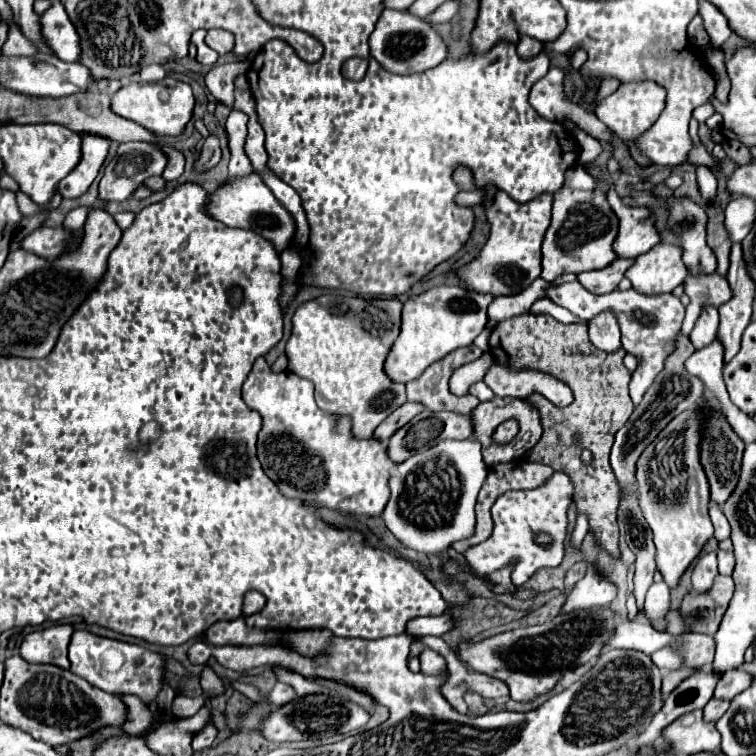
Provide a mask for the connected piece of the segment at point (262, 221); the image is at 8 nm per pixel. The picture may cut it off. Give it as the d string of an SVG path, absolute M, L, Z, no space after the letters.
M253 172L245 178L235 178L229 184L219 186L215 194L211 194L211 204L207 208L213 218L219 222L233 226L233 228L245 228L253 230L265 240L271 240L277 252L283 252L293 244L295 238L295 220L293 216L279 204L279 200L271 194L271 190L263 184L263 180Z

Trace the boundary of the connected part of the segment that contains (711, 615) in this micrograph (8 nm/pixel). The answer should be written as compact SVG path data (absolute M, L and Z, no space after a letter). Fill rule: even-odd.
M717 576L707 592L689 590L681 600L681 616L689 632L713 636L721 624L727 604L733 596L731 576Z

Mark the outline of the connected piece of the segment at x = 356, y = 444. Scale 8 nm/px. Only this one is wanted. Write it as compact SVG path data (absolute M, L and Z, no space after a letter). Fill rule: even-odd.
M257 358L253 370L249 372L243 384L243 400L249 408L257 410L263 416L263 428L257 440L257 456L263 466L263 472L277 484L277 488L287 498L299 498L311 506L325 506L353 520L381 516L391 490L387 486L389 470L395 466L387 452L385 444L379 440L357 440L351 436L351 426L347 418L333 416L323 412L313 398L313 384L291 372L273 374L265 358Z

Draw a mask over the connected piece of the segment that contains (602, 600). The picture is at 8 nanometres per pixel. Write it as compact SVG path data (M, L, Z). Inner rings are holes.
M589 566L585 578L575 584L571 594L567 596L567 602L561 606L561 612L573 612L579 608L593 608L593 606L605 606L615 598L615 586L603 578L599 578Z

